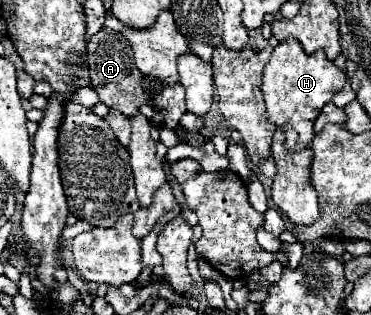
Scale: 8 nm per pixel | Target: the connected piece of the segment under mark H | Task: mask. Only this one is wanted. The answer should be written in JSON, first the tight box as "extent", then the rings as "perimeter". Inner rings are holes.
{"extent":[262,38,346,152],"perimeter":[[[288,38],[274,48],[262,72],[262,94],[266,100],[268,118],[276,126],[284,128],[286,148],[296,152],[308,148],[314,138],[312,126],[316,116],[320,114],[322,106],[330,102],[336,92],[342,90],[344,84],[346,72],[334,66],[334,62],[324,56],[324,52],[314,52],[308,56],[296,38]]]}

